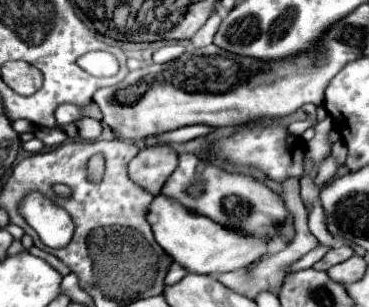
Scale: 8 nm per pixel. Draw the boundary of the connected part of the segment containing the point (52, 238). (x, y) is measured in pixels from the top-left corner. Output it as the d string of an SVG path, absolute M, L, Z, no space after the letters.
M38 191L28 193L22 199L18 213L40 235L40 239L46 247L54 249L54 247L62 247L62 245L70 243L70 237L74 233L72 217L68 215L66 209L52 203L42 193L38 193Z

